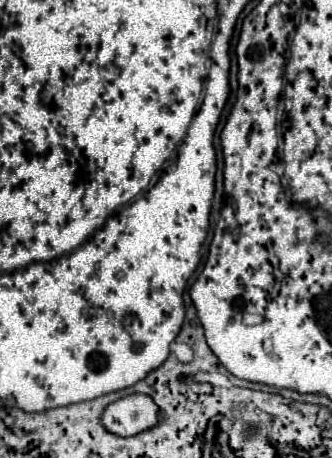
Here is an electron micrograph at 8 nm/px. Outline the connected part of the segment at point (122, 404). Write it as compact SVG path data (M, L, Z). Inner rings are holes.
M128 395L106 407L102 413L104 427L120 437L136 435L144 429L150 429L158 419L158 407L148 395Z

